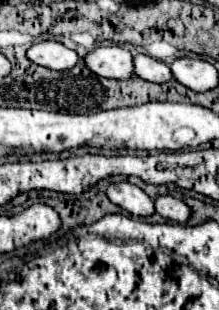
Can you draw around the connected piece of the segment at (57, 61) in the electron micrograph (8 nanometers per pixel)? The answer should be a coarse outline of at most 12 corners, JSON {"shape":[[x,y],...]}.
{"shape":[[42,41],[28,59],[56,71],[72,69],[78,53],[60,41]]}

